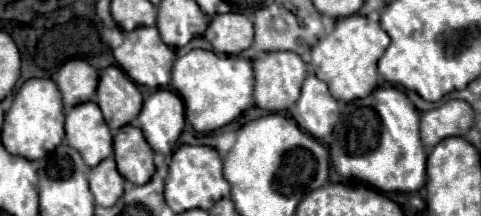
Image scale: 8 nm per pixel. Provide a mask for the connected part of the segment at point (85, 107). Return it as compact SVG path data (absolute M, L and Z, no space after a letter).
M95 102L77 104L77 108L71 108L65 118L65 140L71 148L75 148L87 166L97 166L101 160L109 158L113 154L113 136L109 126L105 124L101 110Z

